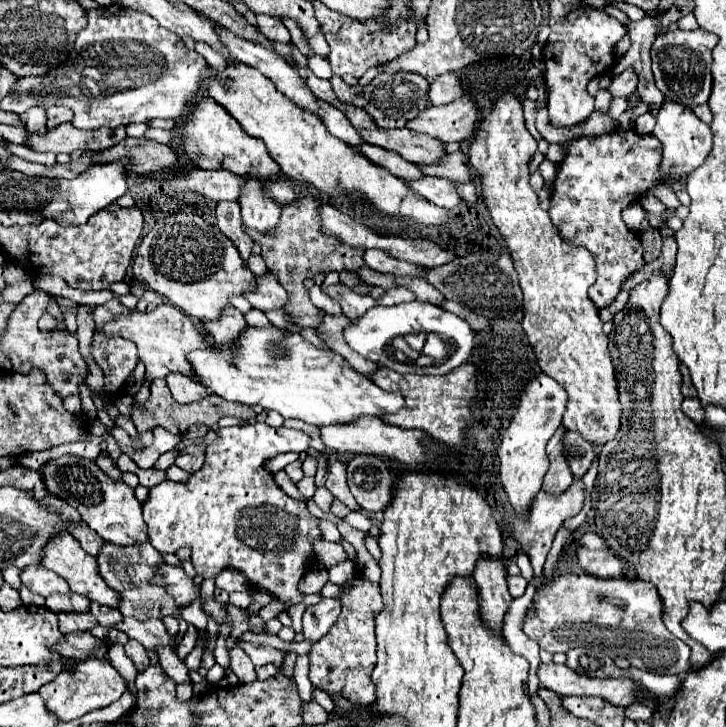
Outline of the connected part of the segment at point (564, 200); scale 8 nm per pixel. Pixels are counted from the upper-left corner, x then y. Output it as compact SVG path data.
M615 129L601 137L579 137L575 141L563 143L563 147L567 149L567 157L559 165L559 173L553 183L549 217L559 233L569 239L569 243L573 241L573 245L587 247L593 253L597 263L597 283L589 289L589 297L599 309L605 309L617 299L623 281L645 265L641 237L623 223L621 211L655 185L667 185L673 193L679 193L683 185L677 177L665 177L665 173L661 173L661 143L655 135L637 135L635 131Z

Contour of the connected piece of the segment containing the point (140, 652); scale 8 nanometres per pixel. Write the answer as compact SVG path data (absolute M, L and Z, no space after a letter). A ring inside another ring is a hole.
M129 639L127 643L125 643L125 653L127 653L127 657L135 663L135 667L137 667L137 671L143 671L143 669L147 669L147 665L151 663L149 661L149 657L147 657L147 651L145 651L145 647L139 643L139 641L133 641L133 639Z

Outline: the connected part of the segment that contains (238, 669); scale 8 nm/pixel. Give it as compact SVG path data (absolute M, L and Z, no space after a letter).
M235 643L229 649L229 659L231 659L231 671L237 675L239 683L251 683L255 681L255 665L249 661L249 655Z

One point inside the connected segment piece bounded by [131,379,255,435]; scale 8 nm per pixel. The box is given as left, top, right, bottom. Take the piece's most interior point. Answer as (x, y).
(160, 410)

